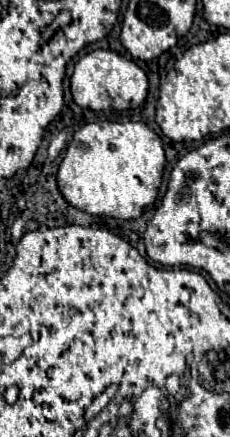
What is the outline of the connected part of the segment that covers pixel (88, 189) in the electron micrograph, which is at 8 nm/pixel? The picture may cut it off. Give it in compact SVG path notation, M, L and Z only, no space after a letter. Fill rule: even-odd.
M97 121L83 125L73 135L57 171L57 185L63 197L81 211L115 219L135 219L145 207L155 203L163 167L165 153L161 137L143 121Z

